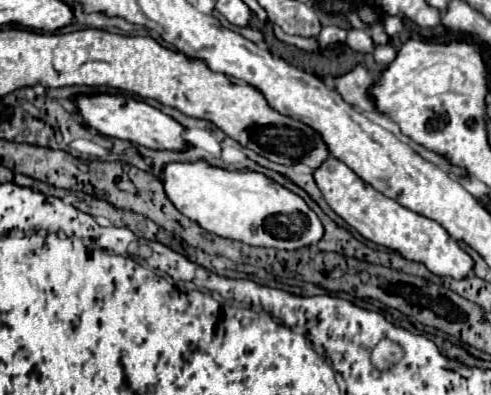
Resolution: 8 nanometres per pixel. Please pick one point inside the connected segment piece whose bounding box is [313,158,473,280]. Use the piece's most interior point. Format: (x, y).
(378, 218)

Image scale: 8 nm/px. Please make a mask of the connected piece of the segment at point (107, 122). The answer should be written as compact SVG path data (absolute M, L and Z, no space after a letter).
M99 94L99 96L79 96L75 98L75 104L79 106L79 116L83 118L83 122L105 136L129 140L151 150L185 152L185 148L189 148L185 140L185 128L177 120L137 98L127 98L125 94Z

